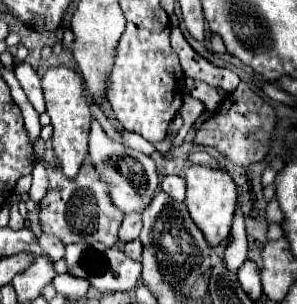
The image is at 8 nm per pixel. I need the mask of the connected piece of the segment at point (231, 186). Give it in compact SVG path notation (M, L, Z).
M194 163L186 169L186 205L188 211L204 233L210 247L218 247L230 233L234 211L238 207L238 185L226 167L210 167Z

